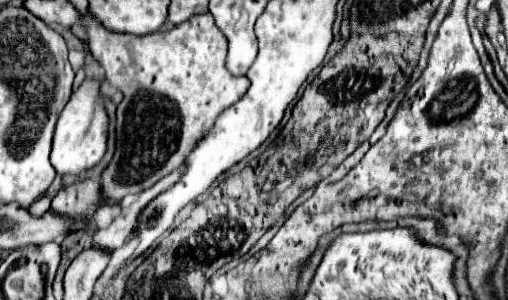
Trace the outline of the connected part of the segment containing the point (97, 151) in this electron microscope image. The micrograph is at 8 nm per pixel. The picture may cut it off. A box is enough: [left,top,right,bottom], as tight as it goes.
[50,81,108,175]

